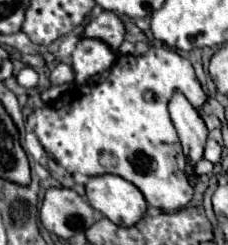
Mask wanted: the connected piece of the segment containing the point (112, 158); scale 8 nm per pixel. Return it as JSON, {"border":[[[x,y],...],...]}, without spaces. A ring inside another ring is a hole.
{"border":[[[153,45],[145,55],[119,55],[115,65],[111,67],[107,79],[103,83],[85,83],[75,85],[65,91],[53,103],[35,109],[31,113],[33,131],[37,133],[41,145],[55,157],[55,161],[65,167],[69,173],[83,173],[83,175],[103,175],[113,173],[129,183],[133,183],[145,197],[151,207],[161,211],[177,211],[187,207],[193,197],[193,187],[185,175],[185,163],[181,165],[181,147],[177,139],[177,131],[169,119],[167,103],[173,89],[179,89],[187,99],[193,99],[193,105],[202,110],[207,101],[199,81],[195,79],[195,71],[187,59],[183,59],[177,51],[165,45]],[[155,91],[157,101],[145,101],[143,93]]]}

